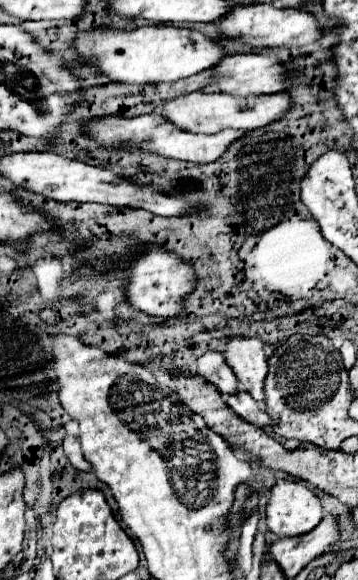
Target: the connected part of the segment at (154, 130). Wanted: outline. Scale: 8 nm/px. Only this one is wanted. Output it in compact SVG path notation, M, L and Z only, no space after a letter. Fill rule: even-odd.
M151 113L151 115L141 115L141 117L133 117L133 119L125 119L125 117L103 117L103 119L95 119L87 123L87 135L93 137L95 141L99 141L101 145L107 147L115 147L115 145L137 145L139 149L169 157L169 159L183 159L183 161L191 161L191 163L213 163L217 159L221 159L221 155L229 149L231 143L235 143L237 139L245 137L249 131L243 129L225 129L213 135L197 135L197 133L189 133L189 131L181 131L177 125L169 123L169 119L165 119L159 113Z

